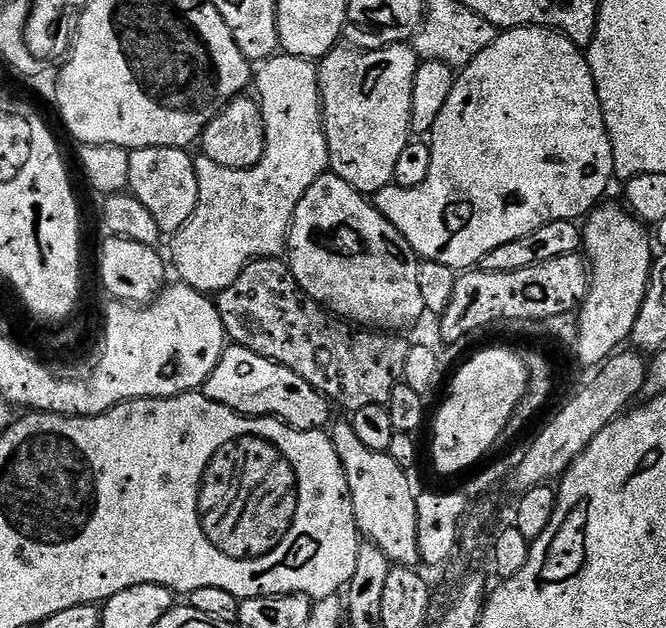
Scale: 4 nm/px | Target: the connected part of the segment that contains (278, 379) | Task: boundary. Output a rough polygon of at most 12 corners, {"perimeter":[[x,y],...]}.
{"perimeter":[[243,344],[202,391],[243,416],[303,432],[330,424],[327,396]]}

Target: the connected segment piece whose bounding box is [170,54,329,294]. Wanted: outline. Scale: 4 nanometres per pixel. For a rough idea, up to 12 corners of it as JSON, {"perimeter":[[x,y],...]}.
{"perimeter":[[317,65],[255,69],[266,150],[195,157],[198,206],[171,237],[181,281],[219,294],[285,255],[329,171]]}

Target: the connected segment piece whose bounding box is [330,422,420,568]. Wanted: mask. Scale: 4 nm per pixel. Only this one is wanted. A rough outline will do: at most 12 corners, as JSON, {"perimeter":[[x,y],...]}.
{"perimeter":[[333,423],[361,537],[420,564],[417,493],[387,452]]}

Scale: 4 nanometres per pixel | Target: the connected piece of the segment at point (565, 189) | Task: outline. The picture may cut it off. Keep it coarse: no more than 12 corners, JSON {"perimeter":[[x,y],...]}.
{"perimeter":[[550,28],[465,64],[426,182],[374,203],[475,269],[614,180],[588,57]]}

